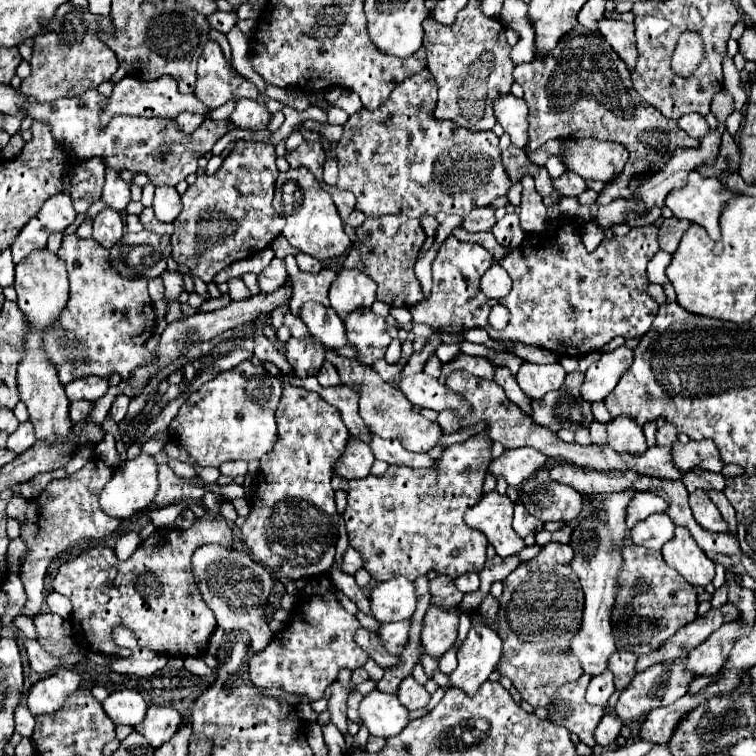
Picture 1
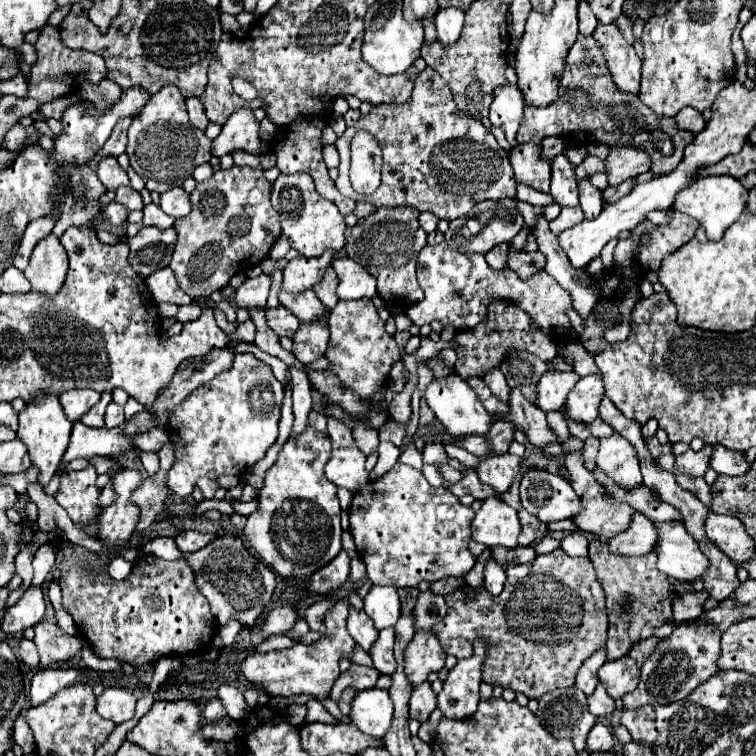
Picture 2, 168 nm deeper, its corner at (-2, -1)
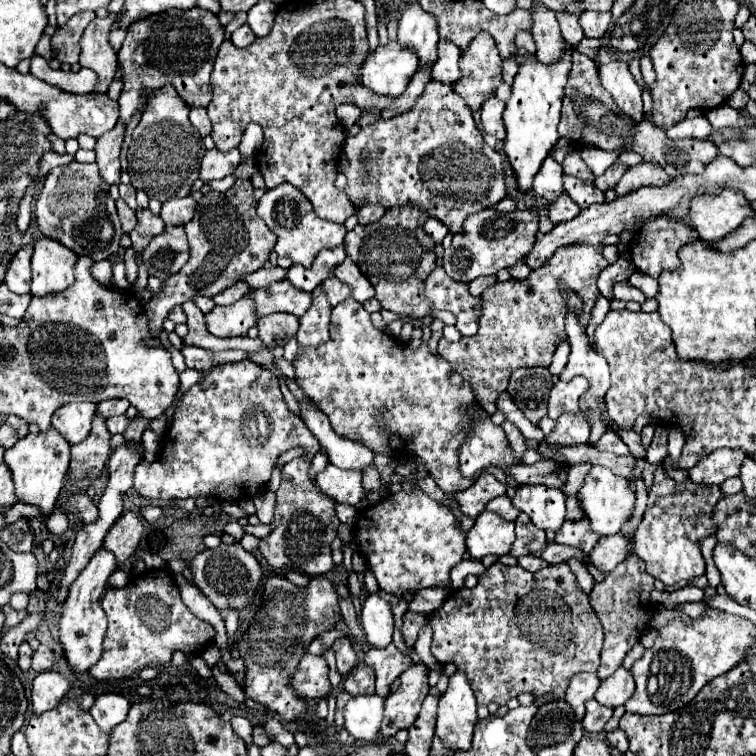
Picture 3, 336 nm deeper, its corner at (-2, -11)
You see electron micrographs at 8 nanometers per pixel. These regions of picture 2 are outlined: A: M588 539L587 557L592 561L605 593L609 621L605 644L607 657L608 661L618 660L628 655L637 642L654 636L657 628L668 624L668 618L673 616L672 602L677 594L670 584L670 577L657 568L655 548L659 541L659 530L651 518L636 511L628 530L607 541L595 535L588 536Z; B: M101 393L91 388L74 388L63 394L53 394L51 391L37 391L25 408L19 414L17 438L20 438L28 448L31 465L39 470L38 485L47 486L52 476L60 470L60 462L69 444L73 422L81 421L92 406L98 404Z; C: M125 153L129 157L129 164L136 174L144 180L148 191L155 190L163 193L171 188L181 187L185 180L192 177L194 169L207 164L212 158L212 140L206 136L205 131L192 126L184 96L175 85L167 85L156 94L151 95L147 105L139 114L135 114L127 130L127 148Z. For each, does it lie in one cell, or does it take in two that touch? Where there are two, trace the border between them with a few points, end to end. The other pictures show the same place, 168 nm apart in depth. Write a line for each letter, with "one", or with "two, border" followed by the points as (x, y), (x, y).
A: two, border (607, 541), (609, 549), (614, 553), (641, 555), (654, 551)
B: two, border (59, 394), (58, 399), (61, 407), (72, 423)
C: one

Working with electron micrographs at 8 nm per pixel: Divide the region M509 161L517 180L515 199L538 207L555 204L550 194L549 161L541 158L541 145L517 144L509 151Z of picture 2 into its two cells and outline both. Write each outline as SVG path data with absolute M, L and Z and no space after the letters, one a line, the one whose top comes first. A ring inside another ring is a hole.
M533 142L517 144L509 151L509 161L517 183L528 184L540 192L550 193L549 161L541 158L541 145L533 145Z
M517 183L517 194L515 199L521 202L533 204L533 206L544 207L555 204L554 197L550 193L540 192L528 184Z

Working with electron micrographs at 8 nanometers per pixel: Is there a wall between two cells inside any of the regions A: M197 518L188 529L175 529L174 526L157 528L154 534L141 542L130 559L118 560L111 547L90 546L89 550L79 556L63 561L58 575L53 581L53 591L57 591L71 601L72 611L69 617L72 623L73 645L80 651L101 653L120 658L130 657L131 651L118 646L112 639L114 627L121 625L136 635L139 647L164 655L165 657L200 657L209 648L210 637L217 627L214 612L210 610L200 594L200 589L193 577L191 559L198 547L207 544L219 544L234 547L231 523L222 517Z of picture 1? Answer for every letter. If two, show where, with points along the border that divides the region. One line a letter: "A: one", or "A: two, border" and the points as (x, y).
A: one

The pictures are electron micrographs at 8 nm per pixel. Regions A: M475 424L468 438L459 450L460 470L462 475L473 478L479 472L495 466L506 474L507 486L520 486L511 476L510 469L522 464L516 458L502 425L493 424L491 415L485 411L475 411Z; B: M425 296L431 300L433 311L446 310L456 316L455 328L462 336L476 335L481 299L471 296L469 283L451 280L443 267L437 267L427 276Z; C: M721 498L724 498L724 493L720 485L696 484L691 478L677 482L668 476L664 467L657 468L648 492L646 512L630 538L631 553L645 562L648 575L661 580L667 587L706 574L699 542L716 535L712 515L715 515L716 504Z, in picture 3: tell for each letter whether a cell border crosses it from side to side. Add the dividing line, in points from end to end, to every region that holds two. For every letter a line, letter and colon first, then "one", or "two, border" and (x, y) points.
A: one
B: one
C: one

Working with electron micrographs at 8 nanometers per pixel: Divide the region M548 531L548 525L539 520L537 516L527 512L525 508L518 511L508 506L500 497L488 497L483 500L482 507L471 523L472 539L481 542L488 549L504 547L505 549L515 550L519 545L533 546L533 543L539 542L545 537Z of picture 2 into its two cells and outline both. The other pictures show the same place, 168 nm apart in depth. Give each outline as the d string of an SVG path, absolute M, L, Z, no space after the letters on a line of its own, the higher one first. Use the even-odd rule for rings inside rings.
M488 497L471 523L472 539L488 549L504 547L515 550L519 547L521 525L517 511L500 497Z
M522 507L517 511L517 516L521 525L518 537L519 545L533 546L533 543L539 542L545 537L548 531L548 525L545 522L540 521L537 516Z

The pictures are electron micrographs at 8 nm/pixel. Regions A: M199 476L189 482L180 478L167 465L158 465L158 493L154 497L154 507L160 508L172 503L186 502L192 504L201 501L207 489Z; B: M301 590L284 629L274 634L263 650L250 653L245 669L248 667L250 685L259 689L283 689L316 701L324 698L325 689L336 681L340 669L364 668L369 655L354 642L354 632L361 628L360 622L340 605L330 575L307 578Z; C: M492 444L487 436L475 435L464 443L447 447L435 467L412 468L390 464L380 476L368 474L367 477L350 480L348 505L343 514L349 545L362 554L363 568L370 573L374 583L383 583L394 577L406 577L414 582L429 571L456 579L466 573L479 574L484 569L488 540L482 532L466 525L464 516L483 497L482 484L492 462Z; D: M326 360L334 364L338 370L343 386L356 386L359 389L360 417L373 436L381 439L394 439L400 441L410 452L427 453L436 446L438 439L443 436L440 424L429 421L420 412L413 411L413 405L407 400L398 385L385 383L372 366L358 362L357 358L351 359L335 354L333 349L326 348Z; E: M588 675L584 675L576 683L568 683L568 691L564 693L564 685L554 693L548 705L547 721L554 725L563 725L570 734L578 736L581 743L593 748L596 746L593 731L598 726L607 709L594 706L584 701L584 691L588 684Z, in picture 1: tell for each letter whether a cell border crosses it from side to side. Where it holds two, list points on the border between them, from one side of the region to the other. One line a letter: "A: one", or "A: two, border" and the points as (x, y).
A: one
B: one
C: one
D: one
E: one

